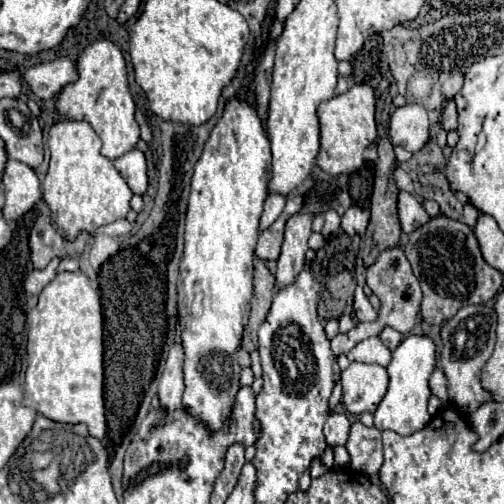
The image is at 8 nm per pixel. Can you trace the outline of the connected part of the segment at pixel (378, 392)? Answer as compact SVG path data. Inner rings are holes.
M352 362L342 372L342 402L350 414L376 412L388 390L388 372L378 364Z

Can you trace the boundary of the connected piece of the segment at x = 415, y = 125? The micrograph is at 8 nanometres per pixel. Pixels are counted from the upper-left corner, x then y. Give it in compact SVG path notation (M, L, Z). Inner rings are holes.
M418 104L396 108L390 118L390 140L408 152L418 152L428 142L428 114Z

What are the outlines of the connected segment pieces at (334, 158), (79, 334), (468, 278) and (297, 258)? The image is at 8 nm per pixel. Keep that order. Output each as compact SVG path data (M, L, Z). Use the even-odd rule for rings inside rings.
M354 84L346 94L334 96L318 106L320 118L320 154L316 158L318 166L332 174L352 174L364 164L364 150L376 140L376 96L370 84Z
M79 269L58 272L56 278L42 290L36 310L26 320L28 326L28 368L24 378L24 404L38 414L64 424L84 424L90 436L104 444L108 442L104 407L104 342L103 314L100 308L100 290L97 280L88 279Z
M436 216L412 232L404 246L404 254L420 280L424 292L422 318L430 326L440 326L464 306L486 304L502 286L502 274L484 262L474 232L464 222L446 216Z
M296 212L286 220L282 254L276 268L276 288L292 284L304 268L304 254L308 250L308 238L312 236L312 220L314 216L308 216L308 212Z

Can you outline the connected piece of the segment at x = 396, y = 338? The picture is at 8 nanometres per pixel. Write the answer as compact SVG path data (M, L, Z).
M384 328L382 334L380 334L380 338L382 338L382 342L392 350L392 348L396 348L396 344L400 344L402 334L396 334L392 328Z

